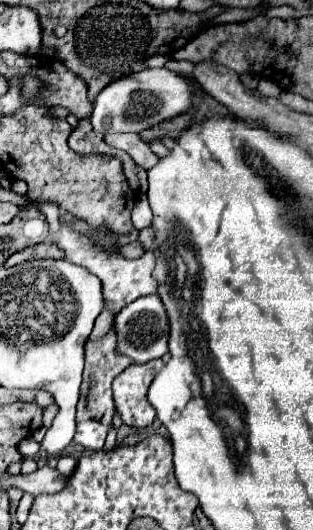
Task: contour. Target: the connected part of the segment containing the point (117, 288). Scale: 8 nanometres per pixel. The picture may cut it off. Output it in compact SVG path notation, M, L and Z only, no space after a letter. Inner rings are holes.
M64 222L60 224L60 230L56 234L56 246L64 250L66 260L70 260L72 264L84 266L86 270L90 270L94 276L100 278L104 302L106 302L106 308L112 312L112 316L116 316L132 300L136 300L140 296L146 296L146 294L154 294L156 288L158 288L156 280L152 278L152 270L154 270L154 254L152 252L144 252L136 260L126 260L120 254L104 250L100 244L98 246L92 244L92 240L88 236L72 230Z

